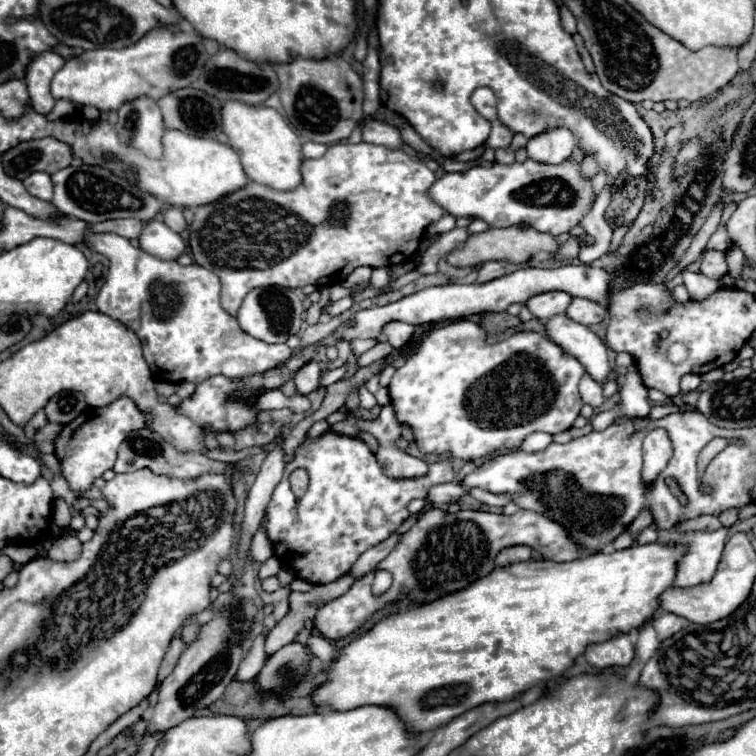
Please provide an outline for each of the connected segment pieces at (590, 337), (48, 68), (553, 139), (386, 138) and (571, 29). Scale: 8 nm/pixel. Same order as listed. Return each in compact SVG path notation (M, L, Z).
M556 315L546 323L548 337L560 345L566 353L574 355L586 369L586 373L600 385L608 383L610 363L608 349L604 341L592 333L588 327L568 319L566 315Z
M46 51L34 57L26 69L26 85L30 93L30 103L38 113L50 113L54 107L54 97L50 95L50 83L58 69L64 65L64 57Z
M548 129L546 133L538 133L528 139L528 157L540 163L558 165L570 157L576 147L576 139L570 129Z
M376 119L364 121L362 141L384 145L384 147L390 147L390 149L400 149L402 147L400 131L396 127L392 127L392 125L386 125L386 123L376 121Z
M560 6L561 24L566 32L569 34L576 33L576 19L572 13L565 7Z

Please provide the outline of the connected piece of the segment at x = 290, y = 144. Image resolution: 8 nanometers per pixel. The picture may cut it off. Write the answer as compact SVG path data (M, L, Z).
M242 101L222 103L222 131L228 137L228 145L238 153L246 175L272 189L288 191L300 185L302 165L302 141L284 121L284 117L266 105L246 105Z

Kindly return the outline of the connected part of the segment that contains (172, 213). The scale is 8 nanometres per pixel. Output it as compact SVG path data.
M168 207L162 215L164 215L164 223L166 223L172 231L180 233L180 231L184 231L184 229L186 229L184 215L182 215L182 211L180 211L178 207Z

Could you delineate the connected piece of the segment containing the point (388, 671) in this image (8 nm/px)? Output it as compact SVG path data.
M650 543L650 545L632 545L630 549L614 551L610 555L594 553L594 555L588 555L584 559L580 557L580 559L568 561L568 563L530 559L530 561L520 561L520 563L506 565L506 567L496 567L494 573L490 573L490 577L480 577L478 581L474 581L474 585L466 585L466 589L460 589L458 593L448 593L446 597L440 597L438 601L430 601L430 603L422 603L422 605L410 603L402 611L388 615L382 621L378 621L370 631L354 637L348 645L342 647L342 651L330 663L328 671L324 671L326 681L312 691L312 701L314 701L314 705L326 707L332 711L348 711L348 709L356 709L362 705L384 705L384 707L390 707L392 711L396 711L396 715L406 725L406 731L414 733L414 735L438 729L438 727L446 725L448 721L452 721L454 717L458 717L458 715L466 713L468 709L478 707L482 703L508 701L522 691L528 691L536 685L542 685L550 677L562 675L572 665L572 661L584 653L584 649L588 645L598 643L598 641L606 641L618 633L628 633L632 627L640 627L642 623L646 623L652 617L652 611L658 609L658 595L674 583L676 563L684 551L686 549L678 547L678 545Z

